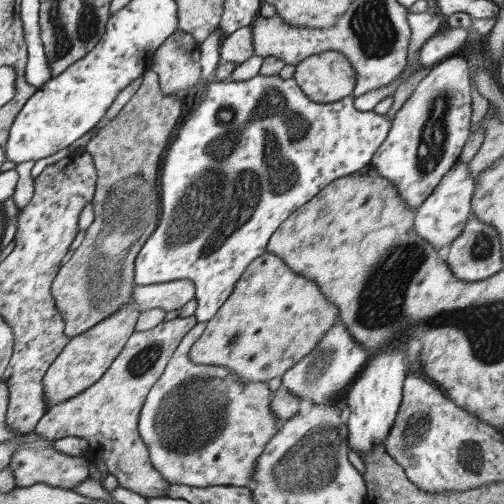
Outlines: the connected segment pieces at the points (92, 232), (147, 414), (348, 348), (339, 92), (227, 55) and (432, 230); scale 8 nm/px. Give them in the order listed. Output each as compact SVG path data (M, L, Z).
M150 68L142 78L142 85L130 101L96 132L83 149L92 156L97 170L91 202L94 221L82 242L75 244L73 256L56 273L51 289L56 309L70 337L91 330L121 307L134 304L135 258L146 239L153 234L161 216L160 178L166 150L182 122L198 108L208 90L209 77L201 76L186 95L168 96L159 88L159 76Z
M197 323L188 334L184 335L178 344L174 355L170 358L162 376L150 390L140 411L139 435L148 447L152 466L162 475L170 485L184 485L204 488L207 486L239 486L246 487L253 484L256 462L264 452L270 439L281 430L283 422L277 420L276 413L272 413L270 400L273 392L268 388L267 381L246 384L244 392L250 394L250 388L256 392L254 406L228 406L227 392L232 384L234 374L224 366L198 365L191 362L189 353L193 344L202 336L206 324Z
M336 322L335 326L324 334L313 353L282 374L282 386L300 399L313 404L332 402L340 396L344 388L348 388L352 381L356 380L367 363L371 353L359 345L341 322Z
M337 50L308 56L295 67L293 80L312 102L338 102L352 95L356 87L356 71L352 63Z
M251 25L239 28L223 38L216 51L216 59L233 62L237 65L246 62L254 55Z
M458 160L456 164L448 170L447 174L437 184L432 194L416 208L417 213L414 218L414 226L420 237L430 242L430 245L440 250L443 246L460 237L466 221L471 216L471 200L475 188L475 181L468 176L470 168L468 164Z

